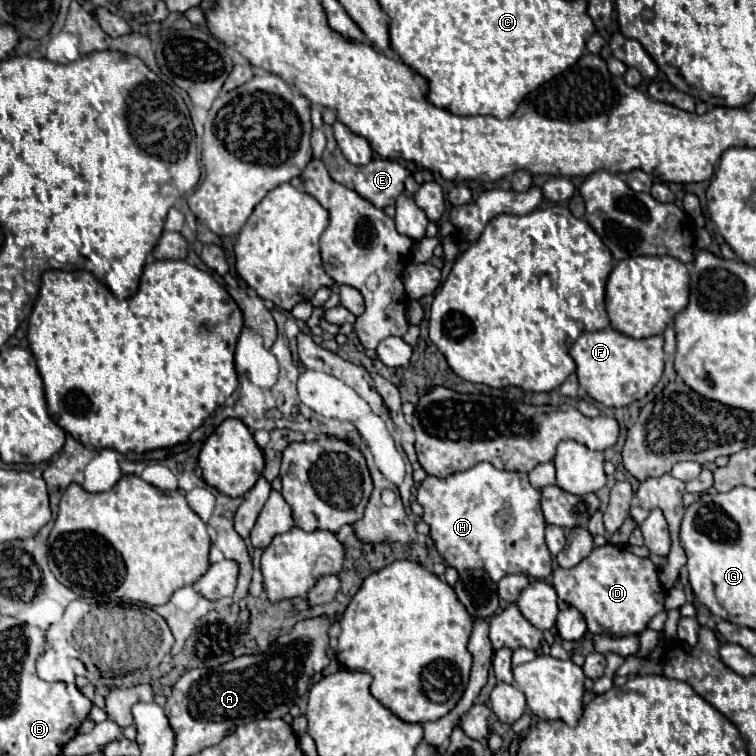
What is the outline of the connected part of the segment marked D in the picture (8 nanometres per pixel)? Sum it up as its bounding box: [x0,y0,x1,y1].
[553,544,665,638]

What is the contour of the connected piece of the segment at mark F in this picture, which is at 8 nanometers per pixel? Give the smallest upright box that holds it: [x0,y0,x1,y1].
[569,328,663,408]

